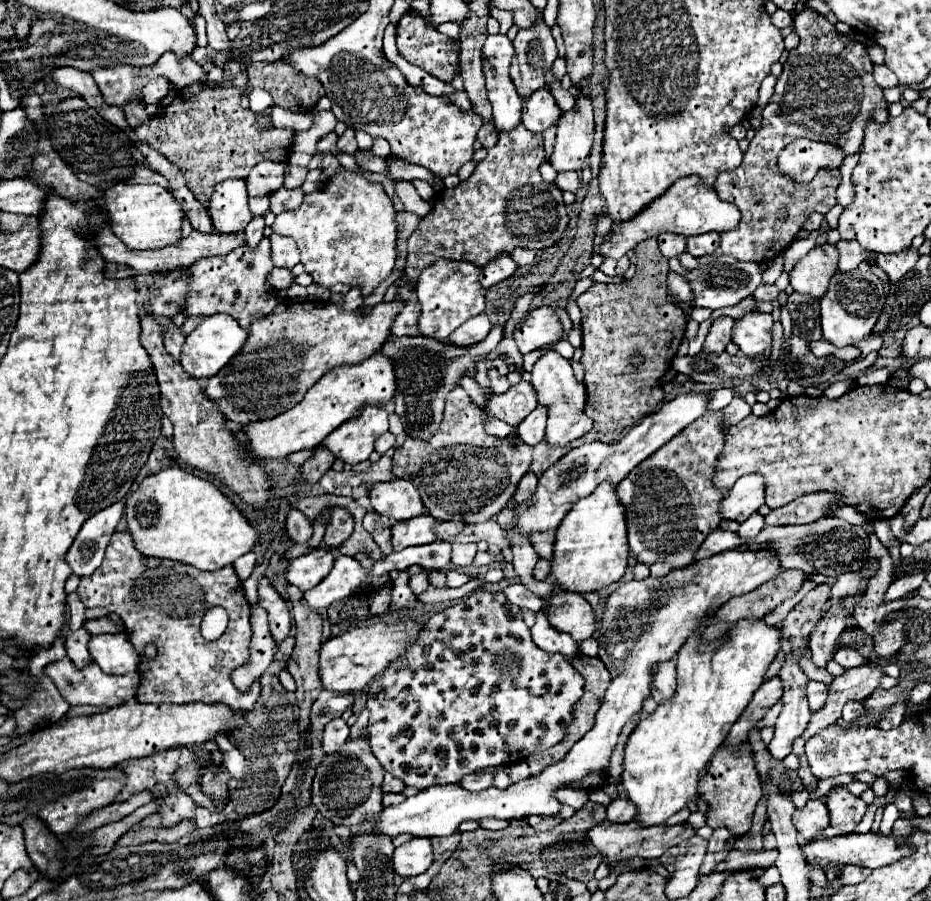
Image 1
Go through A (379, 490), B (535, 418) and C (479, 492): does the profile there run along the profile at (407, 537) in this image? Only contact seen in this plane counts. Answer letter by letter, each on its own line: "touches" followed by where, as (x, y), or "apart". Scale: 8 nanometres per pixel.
A: touches (410, 517)
B: apart
C: touches (433, 516)

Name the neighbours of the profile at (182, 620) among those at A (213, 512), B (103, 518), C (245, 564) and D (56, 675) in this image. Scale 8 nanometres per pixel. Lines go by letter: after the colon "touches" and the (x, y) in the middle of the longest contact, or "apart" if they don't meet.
A: touches (171, 559)
B: touches (102, 560)
C: touches (236, 573)
D: touches (138, 684)

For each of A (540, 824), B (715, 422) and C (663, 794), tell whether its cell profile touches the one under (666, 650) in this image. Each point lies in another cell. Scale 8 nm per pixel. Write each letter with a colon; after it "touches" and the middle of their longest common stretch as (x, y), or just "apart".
A: touches (541, 814)
B: touches (683, 566)
C: touches (690, 634)

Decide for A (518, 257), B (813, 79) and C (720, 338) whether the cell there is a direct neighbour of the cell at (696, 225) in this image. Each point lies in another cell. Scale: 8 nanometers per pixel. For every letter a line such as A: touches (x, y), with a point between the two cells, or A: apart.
A: apart
B: touches (731, 204)
C: apart

